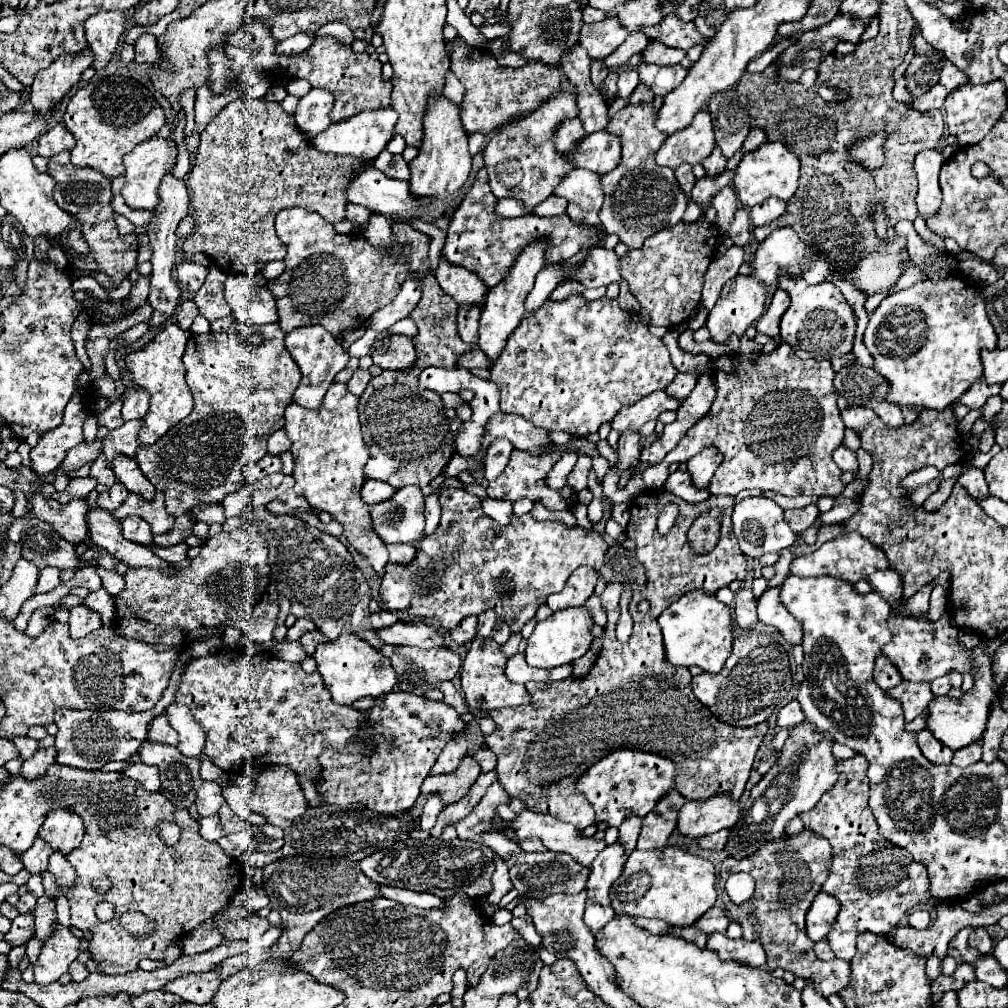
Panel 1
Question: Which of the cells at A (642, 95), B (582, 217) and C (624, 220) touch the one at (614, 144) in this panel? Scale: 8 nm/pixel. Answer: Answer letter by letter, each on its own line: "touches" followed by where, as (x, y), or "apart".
A: apart
B: touches (589, 170)
C: touches (621, 151)

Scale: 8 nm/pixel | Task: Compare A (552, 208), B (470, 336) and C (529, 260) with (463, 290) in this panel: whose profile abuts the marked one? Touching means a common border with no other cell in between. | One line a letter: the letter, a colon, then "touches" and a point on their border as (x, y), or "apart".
A: apart
B: touches (470, 304)
C: touches (485, 297)

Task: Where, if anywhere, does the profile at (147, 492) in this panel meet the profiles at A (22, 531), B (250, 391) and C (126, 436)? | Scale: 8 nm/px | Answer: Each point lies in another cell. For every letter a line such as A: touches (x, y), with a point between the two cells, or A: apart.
A: apart
B: touches (145, 476)
C: touches (122, 455)

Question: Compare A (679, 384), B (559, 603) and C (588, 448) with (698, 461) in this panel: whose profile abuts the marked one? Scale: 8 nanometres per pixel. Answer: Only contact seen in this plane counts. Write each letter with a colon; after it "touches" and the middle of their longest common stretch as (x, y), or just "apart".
A: apart
B: apart
C: apart

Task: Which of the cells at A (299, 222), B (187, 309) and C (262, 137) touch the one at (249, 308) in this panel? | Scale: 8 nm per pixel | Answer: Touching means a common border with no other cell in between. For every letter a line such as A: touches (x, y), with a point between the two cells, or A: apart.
A: touches (272, 294)
B: apart
C: touches (244, 273)

